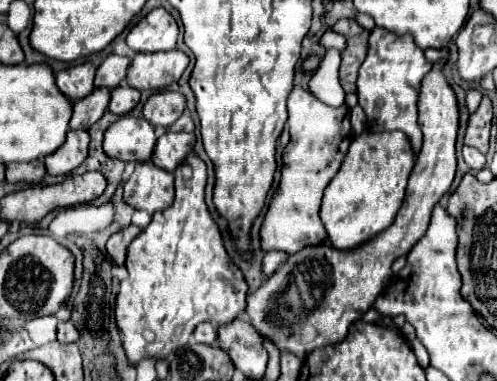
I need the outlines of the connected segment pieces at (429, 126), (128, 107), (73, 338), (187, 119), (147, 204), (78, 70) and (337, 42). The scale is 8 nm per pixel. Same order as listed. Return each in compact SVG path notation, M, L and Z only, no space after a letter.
M446 59L436 61L420 85L418 125L422 129L424 143L422 143L422 149L418 153L416 165L414 165L410 181L408 181L404 205L400 207L394 223L388 229L384 229L382 233L378 233L376 237L372 237L370 241L366 241L364 247L358 245L352 251L350 249L340 251L340 249L332 249L332 247L324 247L324 245L306 247L304 251L298 251L296 255L288 257L288 261L282 263L282 267L256 293L248 295L246 313L252 317L252 325L258 329L258 333L270 337L280 351L292 351L298 357L306 357L316 347L340 343L346 337L348 327L354 321L362 319L362 315L376 301L376 297L380 293L384 293L384 289L388 287L388 283L392 279L392 269L390 269L392 263L400 255L408 255L408 251L412 249L416 239L424 237L428 223L430 223L430 217L432 217L432 209L438 205L442 195L448 193L448 189L454 181L454 173L456 173L456 137L458 137L458 127L460 127L460 123L458 123L460 113L458 113L456 93L450 87L450 83L446 81L444 65L446 65Z
M126 83L112 89L112 99L110 99L110 105L108 109L114 113L114 115L128 115L140 101L140 91L134 91L132 87L128 87Z
M72 321L58 325L58 341L60 343L76 343L78 339L80 339L80 335L78 335L78 329L74 327Z
M186 111L176 123L172 123L166 131L194 131L194 123L192 123L192 117L190 113Z
M150 161L136 163L134 173L124 183L124 201L134 209L144 209L152 215L170 207L172 199L174 175Z
M90 61L78 63L74 67L68 67L60 73L56 73L56 85L72 103L76 103L82 97L86 97L88 93L92 93L94 73L96 73L94 63L90 63Z
M326 31L320 38L319 43L323 45L325 49L329 49L330 47L336 47L336 49L340 49L340 51L346 49L346 39L344 39L344 35L340 35L340 33L336 33L336 31Z

